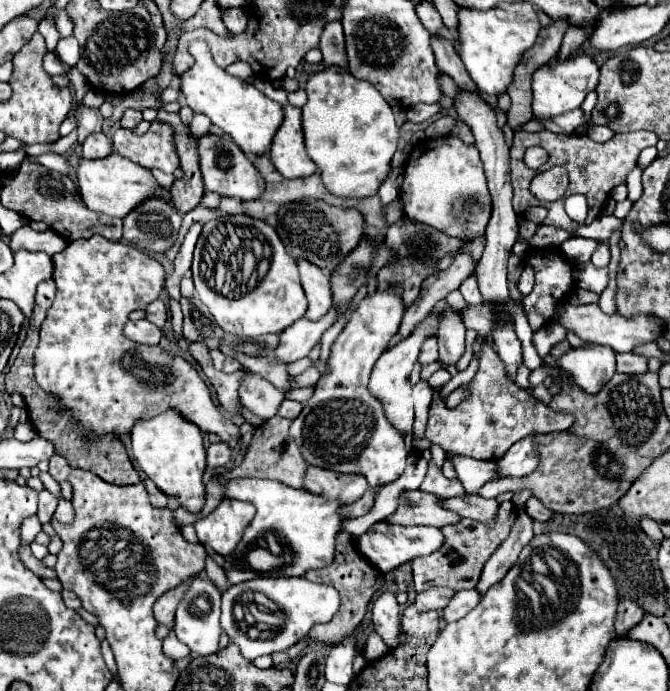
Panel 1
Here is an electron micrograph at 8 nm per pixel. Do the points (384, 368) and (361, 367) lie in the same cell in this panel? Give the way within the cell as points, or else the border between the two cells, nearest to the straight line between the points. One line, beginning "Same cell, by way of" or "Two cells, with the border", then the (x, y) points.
Two cells, with the border (388, 346), (388, 349), (377, 359), (373, 367), (368, 382), (368, 390), (375, 399), (378, 399), (378, 402), (382, 403), (386, 418), (391, 423)

